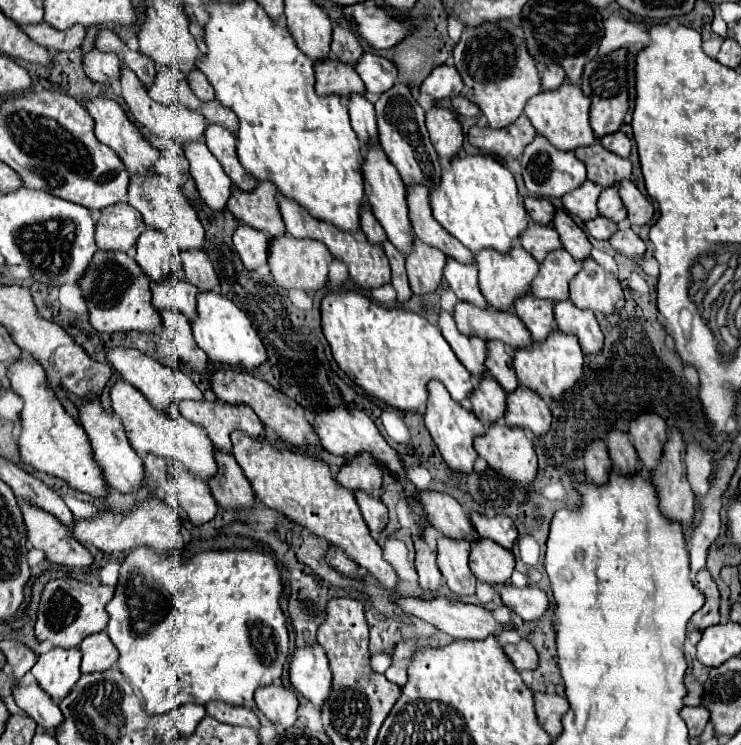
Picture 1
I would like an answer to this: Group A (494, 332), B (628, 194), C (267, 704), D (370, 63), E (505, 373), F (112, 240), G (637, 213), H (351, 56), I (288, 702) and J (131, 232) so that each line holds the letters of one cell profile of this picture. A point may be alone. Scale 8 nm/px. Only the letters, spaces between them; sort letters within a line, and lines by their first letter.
A
B G
C I
D
E
F J
H

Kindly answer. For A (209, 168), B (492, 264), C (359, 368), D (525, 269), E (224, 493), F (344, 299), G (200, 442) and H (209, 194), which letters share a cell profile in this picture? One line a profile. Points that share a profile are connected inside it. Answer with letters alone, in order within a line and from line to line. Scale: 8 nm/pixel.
A H
B D
C F
E
G

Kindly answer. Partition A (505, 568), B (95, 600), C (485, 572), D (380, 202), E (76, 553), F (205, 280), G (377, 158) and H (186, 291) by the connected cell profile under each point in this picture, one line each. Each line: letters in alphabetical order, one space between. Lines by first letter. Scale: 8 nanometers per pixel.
A C
B
D G
E
F
H

